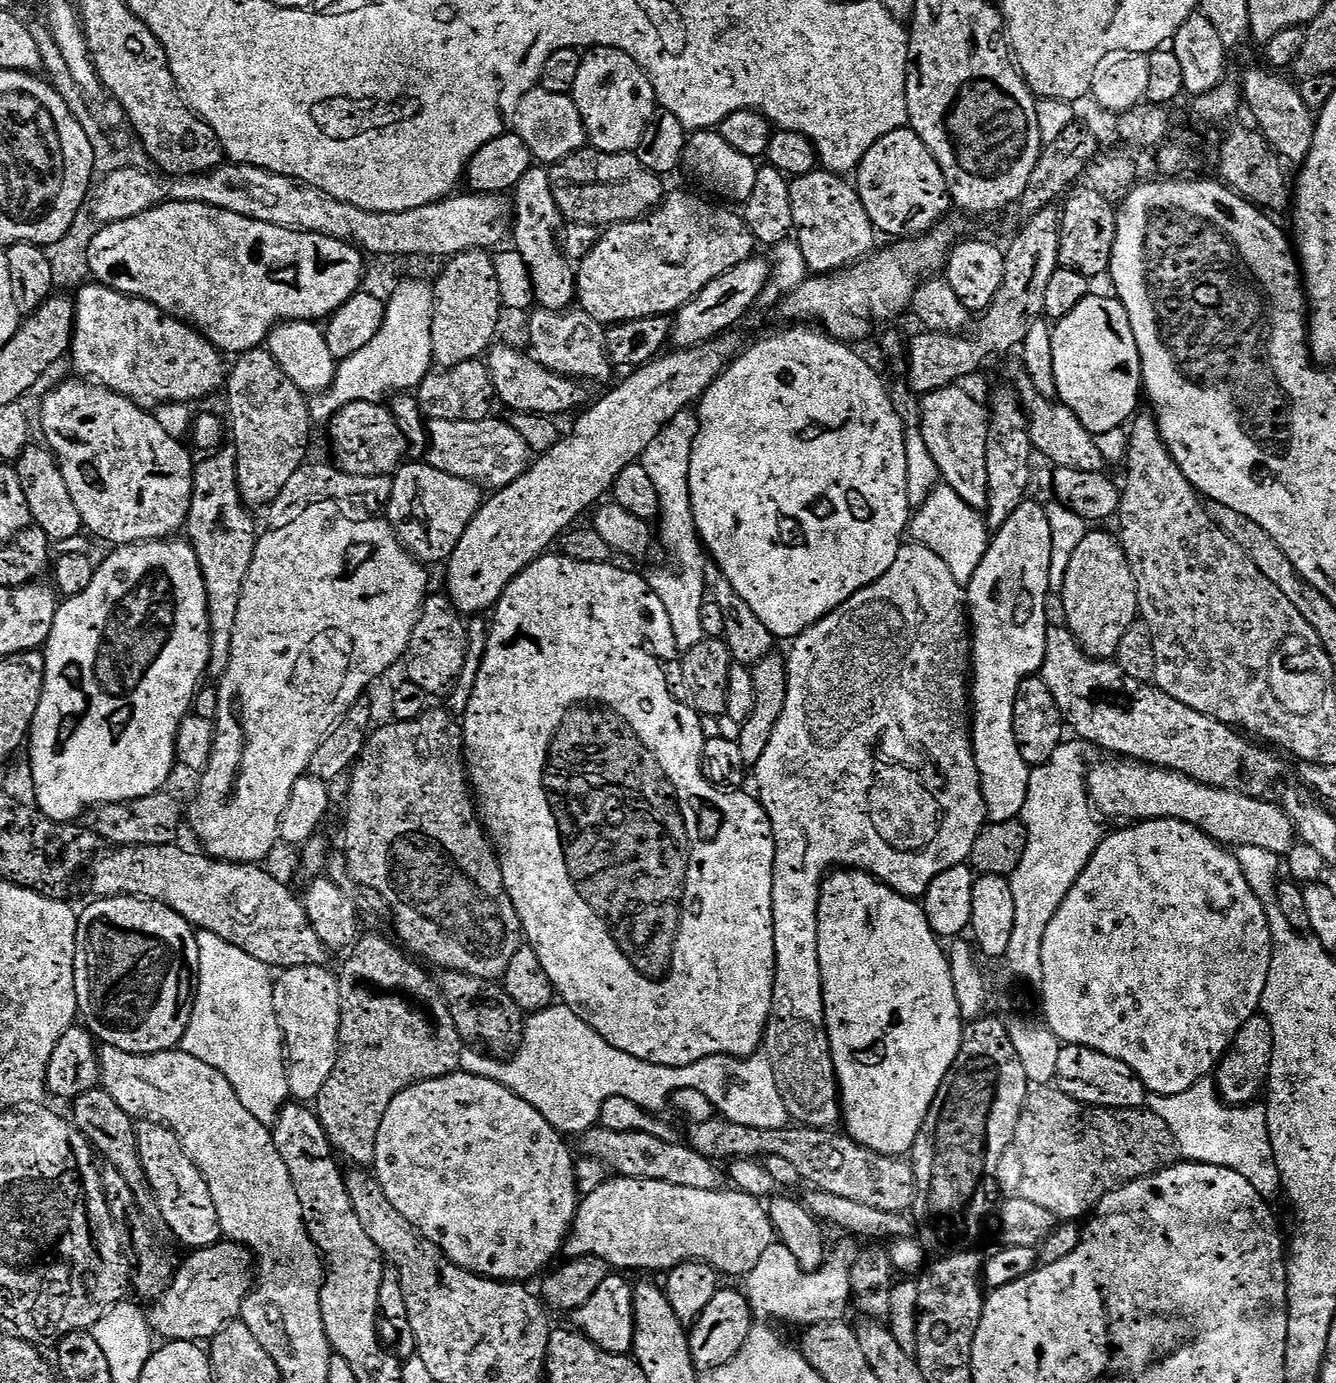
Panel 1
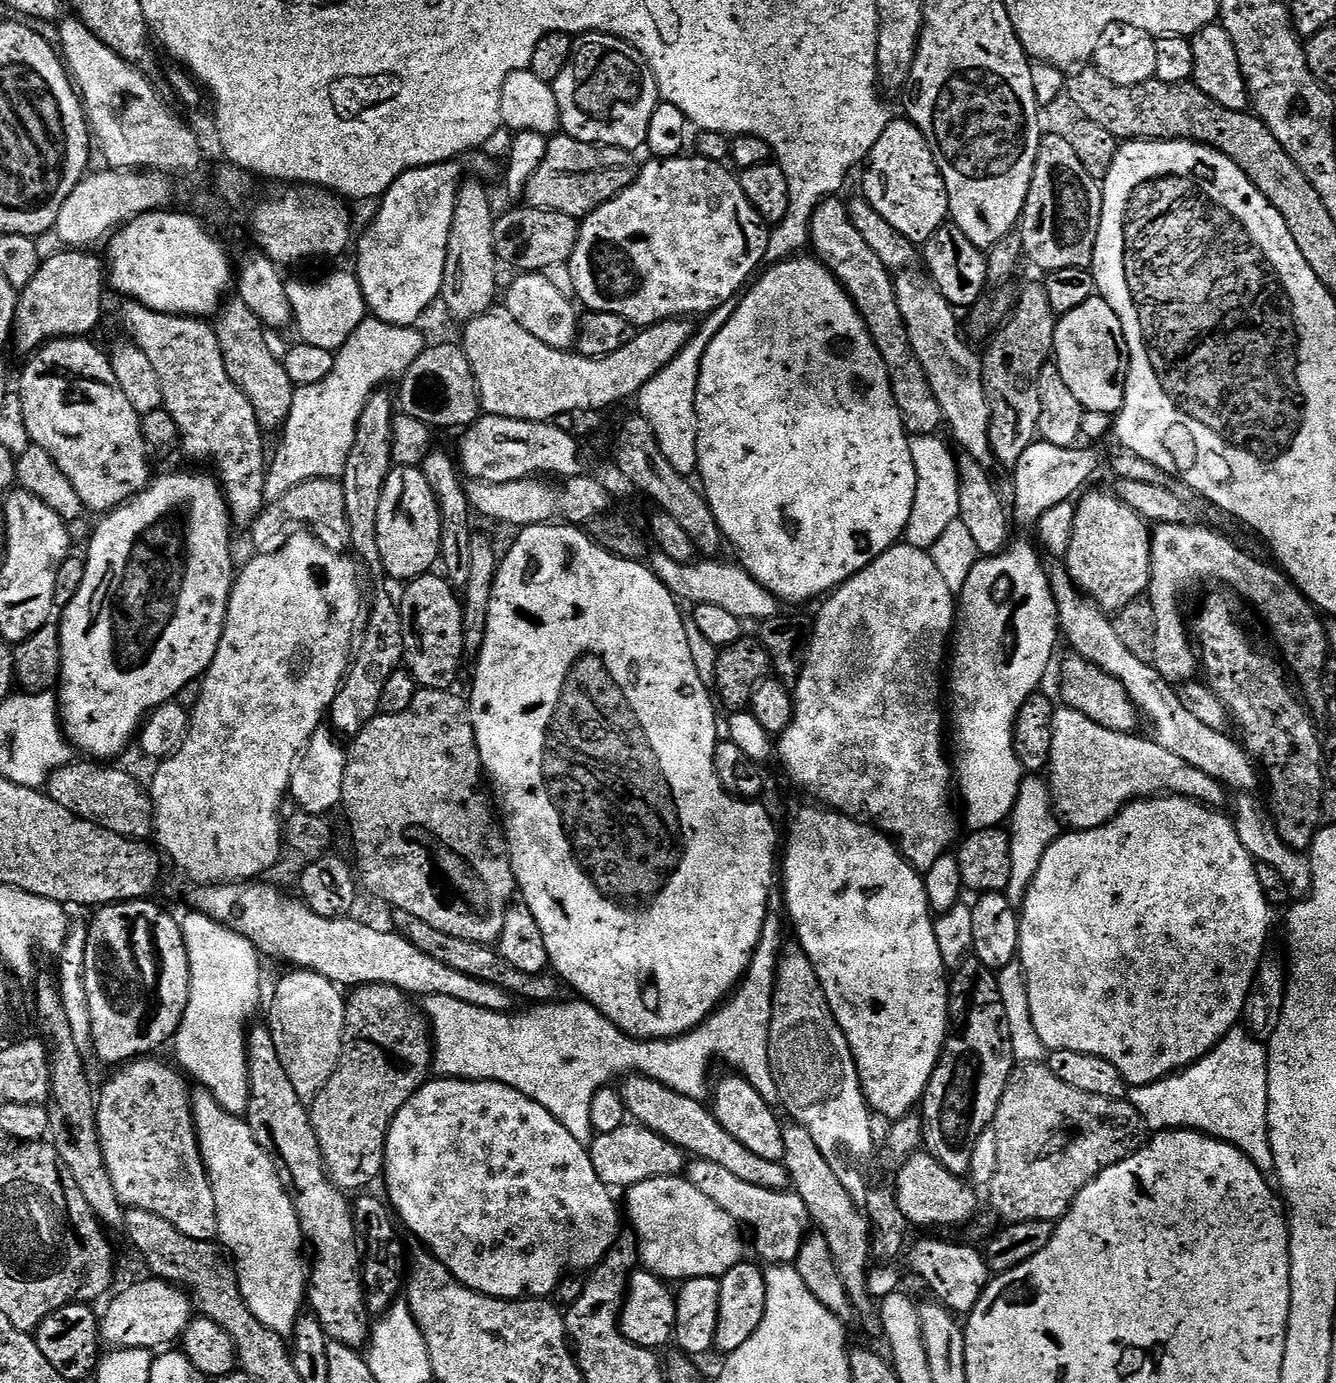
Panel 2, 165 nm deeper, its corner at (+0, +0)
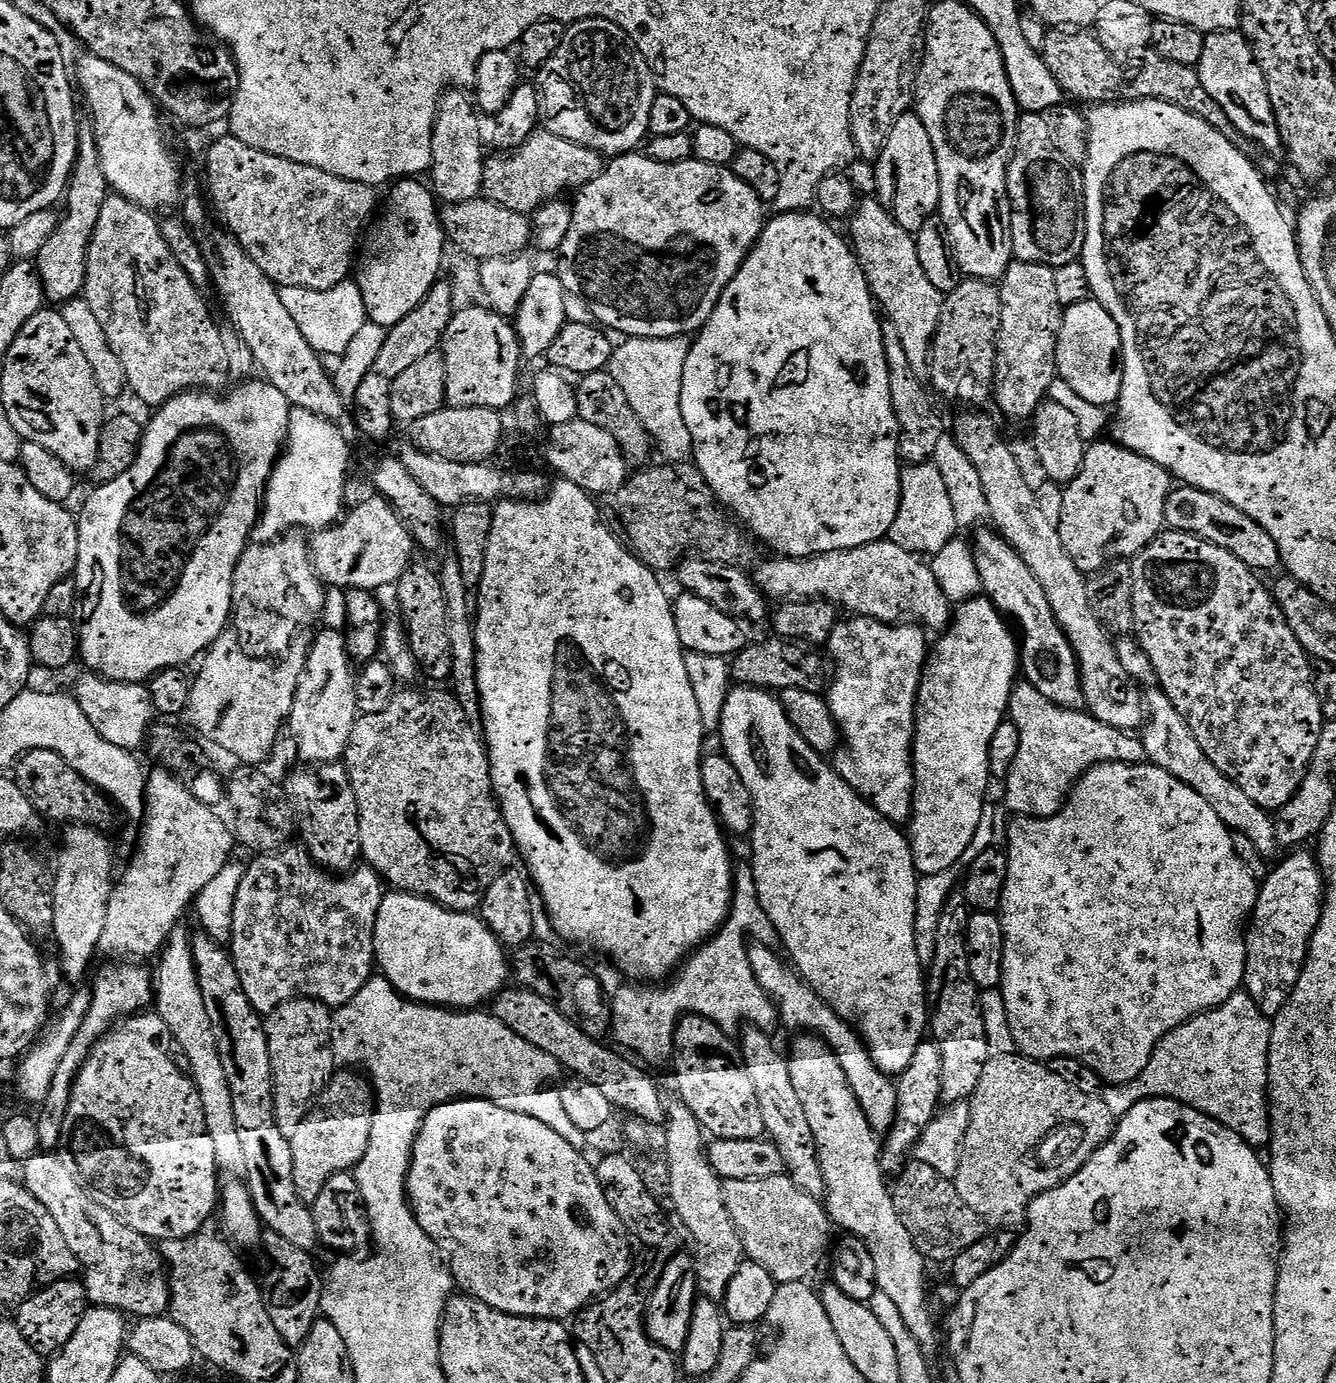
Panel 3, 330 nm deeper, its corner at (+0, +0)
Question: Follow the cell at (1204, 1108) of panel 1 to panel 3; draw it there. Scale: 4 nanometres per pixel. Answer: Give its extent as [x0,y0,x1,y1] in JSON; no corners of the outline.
[1103,990,1272,1150]

